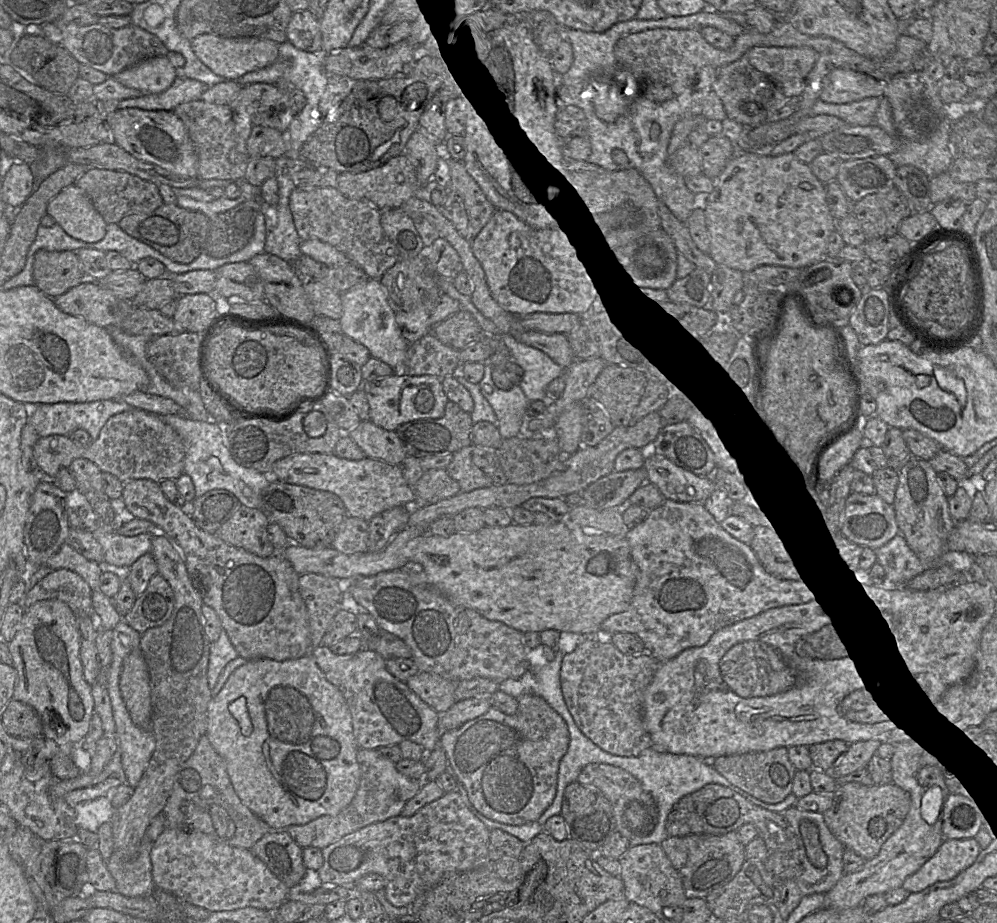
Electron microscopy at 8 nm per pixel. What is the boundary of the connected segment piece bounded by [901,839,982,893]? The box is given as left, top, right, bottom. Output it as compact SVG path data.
M975 839L943 841L936 853L902 884L909 893L920 892L937 883L948 881L970 867L981 852Z

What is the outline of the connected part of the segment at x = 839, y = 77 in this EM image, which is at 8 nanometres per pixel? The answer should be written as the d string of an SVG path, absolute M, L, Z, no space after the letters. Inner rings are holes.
M833 68L820 82L818 99L846 104L867 97L884 97L885 81L845 68Z

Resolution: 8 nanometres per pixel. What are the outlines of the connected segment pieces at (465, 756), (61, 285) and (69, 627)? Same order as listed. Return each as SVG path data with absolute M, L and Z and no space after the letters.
M524 693L517 699L519 705L514 715L505 714L491 706L486 713L467 721L461 727L441 732L439 739L439 745L447 757L447 764L455 773L458 788L461 788L462 783L469 800L484 816L508 825L537 822L552 804L557 791L560 762L570 742L565 720L545 699L533 693Z
M39 250L34 255L34 285L49 297L56 297L85 281L80 260L73 251Z
M38 601L25 611L8 648L17 672L13 699L34 708L42 721L43 737L53 739L70 756L74 745L84 741L94 711L92 685L84 678L80 658L77 616L63 601Z

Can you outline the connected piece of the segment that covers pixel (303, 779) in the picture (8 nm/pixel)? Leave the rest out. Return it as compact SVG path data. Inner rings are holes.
M310 654L298 659L284 661L273 659L248 660L246 664L237 668L227 679L220 692L213 696L209 702L205 735L212 747L225 761L229 779L241 802L266 822L272 830L285 830L291 825L304 825L320 816L338 814L350 804L360 783L361 768L357 761L359 746L353 733L349 706L342 692L326 679Z

